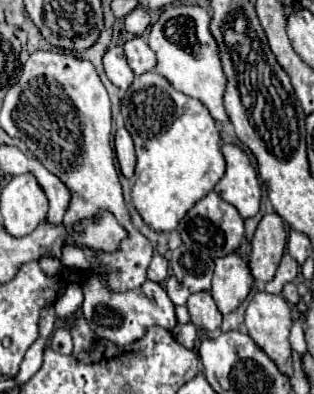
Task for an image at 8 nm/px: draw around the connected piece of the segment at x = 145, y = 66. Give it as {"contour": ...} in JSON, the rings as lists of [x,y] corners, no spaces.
{"contour":[[[134,37],[124,45],[124,55],[128,59],[128,65],[134,69],[136,75],[148,73],[156,67],[156,53],[148,47],[148,43],[142,37]]]}

